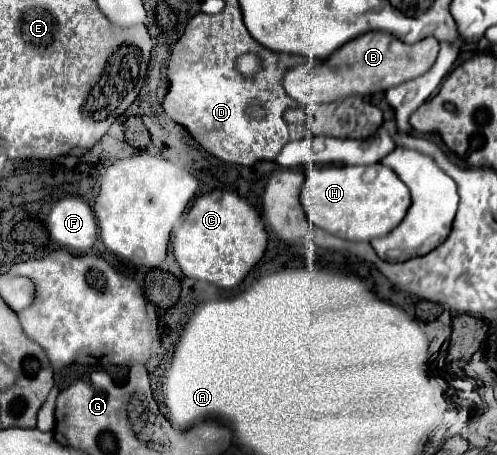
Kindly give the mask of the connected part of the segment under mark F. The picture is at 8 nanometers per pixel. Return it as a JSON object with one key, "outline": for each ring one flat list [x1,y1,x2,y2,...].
{"outline":[[64,196,52,204,44,220,52,246,62,246,72,254,86,254,92,250,98,226,92,208,80,196]]}

